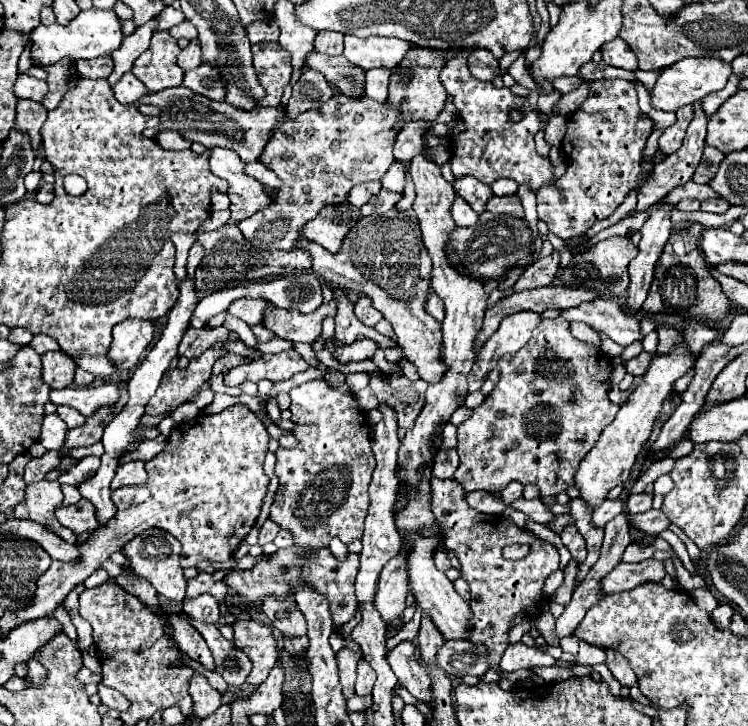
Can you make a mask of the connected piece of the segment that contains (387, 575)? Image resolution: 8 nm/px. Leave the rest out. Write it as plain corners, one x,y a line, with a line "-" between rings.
402,544
400,556
390,560
382,568
378,592
374,594
374,608
380,612
384,624
390,624
392,620
400,618
406,608
406,596
408,596
410,588
408,588
404,552
406,552
406,544

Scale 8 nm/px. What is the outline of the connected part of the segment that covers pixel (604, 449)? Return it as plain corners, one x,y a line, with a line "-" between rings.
688,322
684,326
682,338
686,340
686,346
674,348
666,356
656,354
652,358
652,364
650,364
648,372
644,374
644,382
638,384
636,388
632,388
626,404
622,404
622,408
618,410
614,422
604,428
604,432
600,434
596,446
582,458
580,468
578,468
576,476
574,476
574,486
580,492
580,500
586,502
590,508
598,508
606,500
608,492
614,486
624,484
628,480
632,466
636,464
636,458
640,456
644,442
648,440
648,436
652,432
652,426
654,426
654,420
656,420
656,416
660,412
662,402
672,394
674,382
686,370
690,370
694,366
694,362
700,356
702,348
708,346
716,338
716,330
712,330
712,328
704,326
704,324
698,324
698,322

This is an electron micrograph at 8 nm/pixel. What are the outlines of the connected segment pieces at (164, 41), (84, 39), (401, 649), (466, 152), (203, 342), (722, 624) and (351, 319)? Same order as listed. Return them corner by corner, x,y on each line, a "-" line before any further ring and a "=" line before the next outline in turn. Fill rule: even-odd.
154,32
150,48
136,58
132,74
150,90
160,92
164,88
182,86
184,70
176,66
180,46
170,32
=
90,8
90,10
82,10
66,26
62,26
58,22
50,24
50,26
40,24
38,28
34,28
32,32
26,34
26,40
30,46
30,58
34,62
38,62
40,66
50,66
50,64
54,64
66,56
72,62
76,62
82,58
98,58
102,54
110,54
112,50
116,50
122,44
122,38
124,38
118,20
120,18
114,14
114,10
=
404,640
388,652
388,662
398,676
398,682
418,700
430,700
430,680
426,680
426,672
422,672
418,664
418,648
414,642
=
460,50
454,60
445,62
439,77
448,96
452,96
452,102
460,110
460,118
466,122
466,132
450,140
454,176
474,176
484,184
492,184
498,178
512,178
518,184
528,184
532,190
552,184
554,178
550,160
538,156
534,148
534,136
540,128
540,122
528,100
514,96
508,88
494,88
492,82
474,78
466,68
466,56
468,50
-
512,108
524,110
524,116
518,124
510,124
508,112
=
226,312
214,316
208,326
210,328
188,328
182,342
180,342
180,356
186,356
186,358
194,358
194,356
200,356
208,346
212,346
214,342
218,340
226,340
230,330
226,330
224,326
220,326
224,322
224,316
-
218,326
218,328
216,328
=
718,604
712,612
712,624
718,628
728,628
732,618
732,606
730,604
=
332,288
332,294
334,294
334,300
338,300
338,312
336,312
336,342
338,344
350,344
356,340
356,336
366,336
366,338
372,338
376,336
376,330
374,328
368,328
364,326
356,314
354,314
354,304
350,302
348,298
348,292
340,292
338,288

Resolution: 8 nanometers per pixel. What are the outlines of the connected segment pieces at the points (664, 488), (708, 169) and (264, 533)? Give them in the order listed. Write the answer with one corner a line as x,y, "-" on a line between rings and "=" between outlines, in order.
668,474
660,476
660,478
654,482
654,494
662,494
662,496
666,496
672,488
674,488
674,482
672,482
672,478
670,478
=
706,146
704,148
704,156
702,156
702,162
698,164
696,168
696,174
694,174
694,182
700,182
700,184
706,184
716,172
718,172
718,164
722,162
724,154
712,146
=
266,520
264,522
264,526
260,528
260,538
258,538
258,542
260,544
266,544
266,542
274,542
274,538
276,538
276,534
280,532
280,528
274,524
274,520

